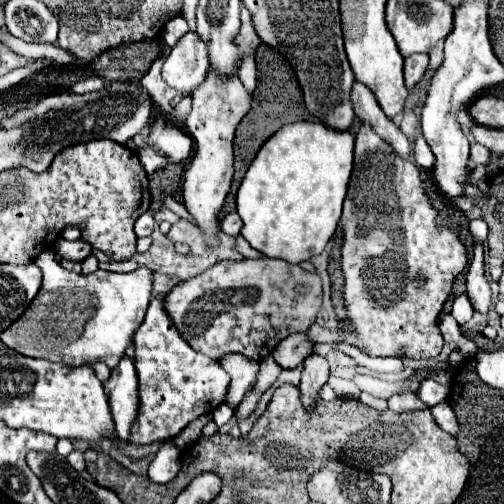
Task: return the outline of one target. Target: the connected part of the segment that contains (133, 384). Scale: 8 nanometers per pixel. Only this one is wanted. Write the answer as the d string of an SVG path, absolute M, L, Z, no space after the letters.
M128 356L112 368L110 378L104 382L104 394L108 396L118 436L128 440L132 422L138 416L138 376L134 362Z

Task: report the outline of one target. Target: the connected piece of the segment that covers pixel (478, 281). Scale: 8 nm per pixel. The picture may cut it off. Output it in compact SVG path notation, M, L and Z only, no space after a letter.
M474 238L474 260L472 260L472 266L468 268L468 274L466 274L466 288L468 288L468 298L474 306L474 310L478 310L480 314L488 314L492 292L490 292L488 280L484 276L482 264L484 264L482 244Z

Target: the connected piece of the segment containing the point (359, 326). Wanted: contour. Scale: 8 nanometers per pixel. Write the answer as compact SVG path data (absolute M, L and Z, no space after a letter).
M362 124L356 134L354 170L342 212L342 270L346 278L344 300L348 324L352 324L352 328L336 328L332 332L320 326L312 326L306 332L310 342L346 342L360 348L368 356L436 358L442 350L438 316L450 296L454 278L464 272L468 264L464 244L450 228L438 228L436 216L438 210L430 204L422 188L418 166L412 160L396 156L394 148L388 146L388 142L384 142L368 124Z

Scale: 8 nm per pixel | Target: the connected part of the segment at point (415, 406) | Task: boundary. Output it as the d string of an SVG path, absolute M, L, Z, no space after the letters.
M404 392L404 394L396 394L388 400L388 408L402 414L402 412L408 412L408 410L422 410L426 408L426 404L416 398L412 392Z

